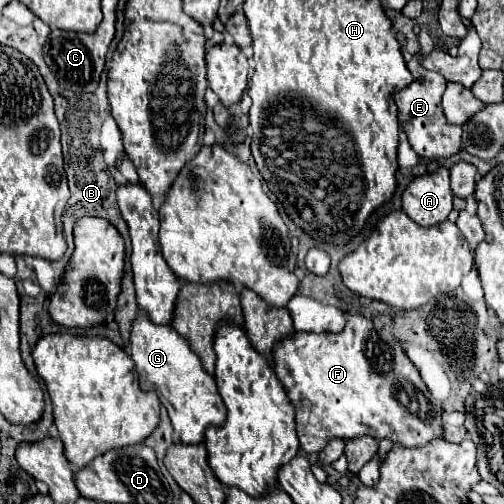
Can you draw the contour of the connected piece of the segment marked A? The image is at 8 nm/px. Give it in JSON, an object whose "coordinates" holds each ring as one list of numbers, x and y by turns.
{"coordinates":[[439,166,435,172,413,178,403,192,403,210,421,226,445,222,453,210,449,170]]}

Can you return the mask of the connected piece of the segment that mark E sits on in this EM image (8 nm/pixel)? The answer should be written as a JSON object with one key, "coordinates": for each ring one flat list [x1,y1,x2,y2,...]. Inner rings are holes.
{"coordinates":[[421,52,413,54,413,58,407,62,407,66,413,74,413,82,407,88,395,92,393,98,395,98,397,110,399,110,399,122,407,134,413,150,423,158,447,158,461,150,461,126,453,126,445,120,445,114,441,110,441,96,443,96,447,80,443,76,439,76,437,72,423,68,421,66,423,58,425,58,425,54,421,54]]}

